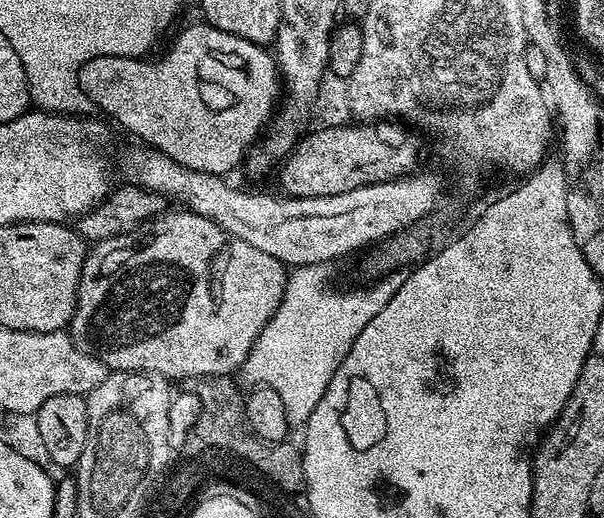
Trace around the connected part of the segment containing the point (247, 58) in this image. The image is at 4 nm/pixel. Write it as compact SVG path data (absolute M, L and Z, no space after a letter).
M199 21L183 29L163 59L132 55L92 57L76 71L76 84L91 98L101 114L143 139L147 148L162 151L188 169L225 176L245 160L247 151L258 142L276 110L280 76L275 56L261 43L221 31Z

